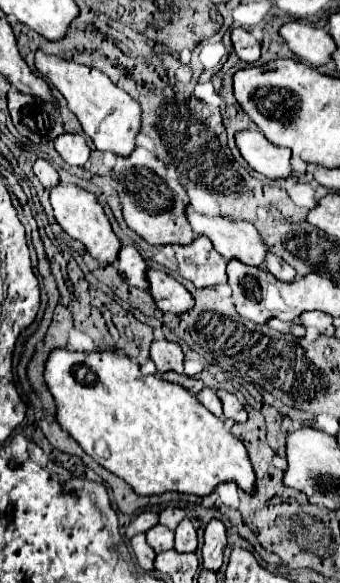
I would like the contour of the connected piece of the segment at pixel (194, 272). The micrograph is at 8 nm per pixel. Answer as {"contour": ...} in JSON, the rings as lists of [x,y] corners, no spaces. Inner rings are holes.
{"contour":[[[198,235],[188,245],[174,245],[180,275],[196,287],[226,283],[226,259],[214,251],[210,239]]]}

